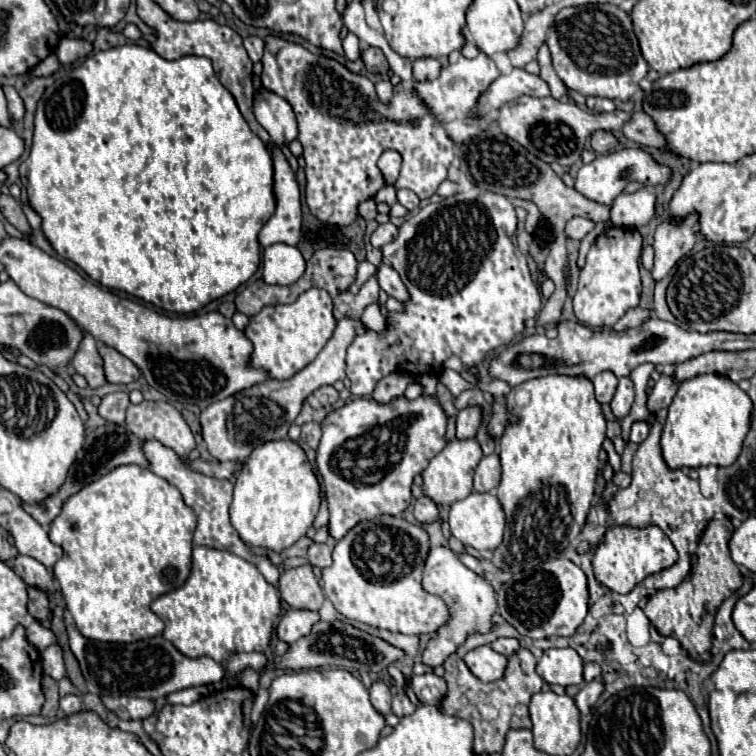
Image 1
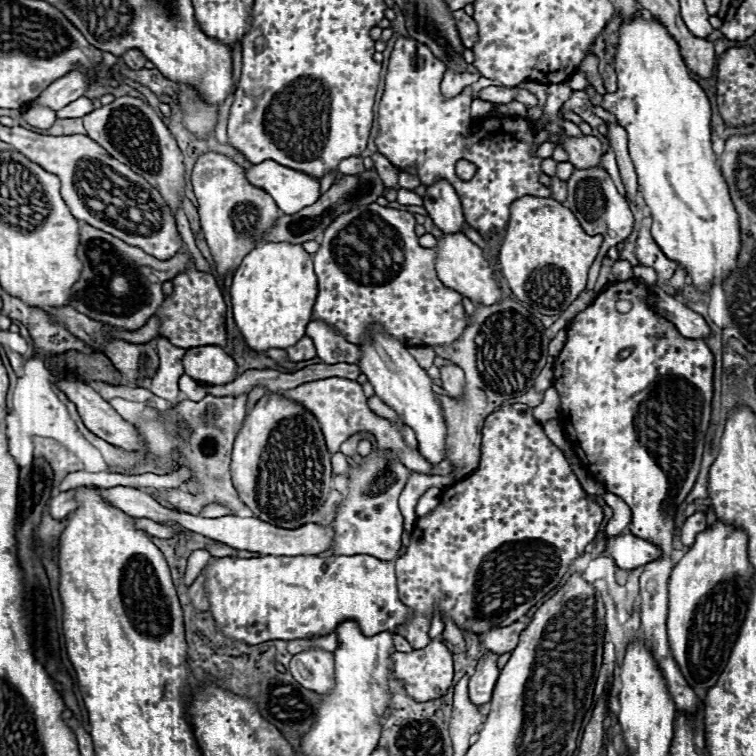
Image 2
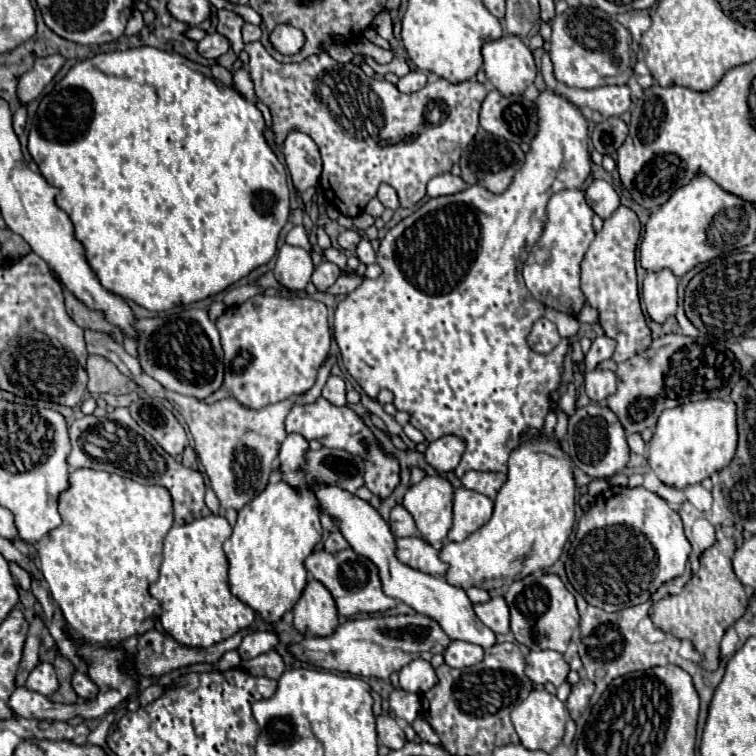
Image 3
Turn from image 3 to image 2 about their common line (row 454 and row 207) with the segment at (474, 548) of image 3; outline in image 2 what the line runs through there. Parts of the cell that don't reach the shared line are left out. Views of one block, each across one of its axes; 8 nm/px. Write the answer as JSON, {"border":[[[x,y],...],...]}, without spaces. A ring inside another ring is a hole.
{"border":[[[518,198],[510,210],[510,220],[506,226],[506,236],[500,244],[498,260],[500,260],[502,276],[506,278],[512,294],[534,312],[552,316],[552,314],[562,314],[586,288],[588,270],[600,250],[600,244],[602,244],[600,234],[596,236],[586,234],[578,218],[572,214],[572,210],[564,208],[554,198]]]}

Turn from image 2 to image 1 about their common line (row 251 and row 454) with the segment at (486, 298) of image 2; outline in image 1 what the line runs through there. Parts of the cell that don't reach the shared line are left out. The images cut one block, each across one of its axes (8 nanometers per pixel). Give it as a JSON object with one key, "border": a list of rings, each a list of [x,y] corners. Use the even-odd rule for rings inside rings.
{"border":[[[474,438],[448,442],[446,448],[440,454],[436,454],[430,460],[428,468],[422,472],[424,496],[434,500],[438,506],[450,506],[452,502],[466,498],[472,492],[472,476],[474,476],[474,468],[480,462],[480,458],[482,458],[482,450]]]}

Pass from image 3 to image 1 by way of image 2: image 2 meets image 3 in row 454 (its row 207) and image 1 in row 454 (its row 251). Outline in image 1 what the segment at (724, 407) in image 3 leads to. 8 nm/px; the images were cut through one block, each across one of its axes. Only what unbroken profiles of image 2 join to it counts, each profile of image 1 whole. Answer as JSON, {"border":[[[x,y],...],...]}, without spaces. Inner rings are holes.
{"border":[[[704,374],[684,380],[668,408],[668,420],[660,438],[666,466],[682,470],[710,464],[720,468],[734,464],[750,430],[750,412],[752,402],[748,394],[724,376]]]}

